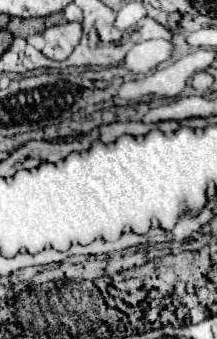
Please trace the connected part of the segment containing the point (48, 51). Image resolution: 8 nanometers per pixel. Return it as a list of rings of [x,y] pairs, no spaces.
[[[64,22],[46,28],[40,36],[46,40],[42,48],[44,56],[48,56],[50,60],[66,60],[72,54],[74,46],[80,42],[82,26],[78,22]]]

